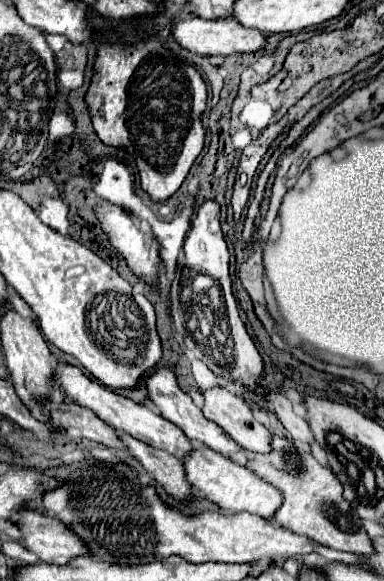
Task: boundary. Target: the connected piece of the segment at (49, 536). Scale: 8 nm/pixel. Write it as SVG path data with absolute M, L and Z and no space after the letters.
M24 508L16 524L24 532L22 544L48 564L68 564L78 556L88 556L88 546L60 518L42 516L36 510Z

